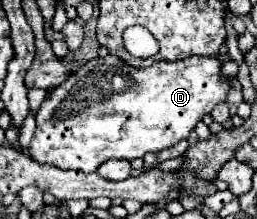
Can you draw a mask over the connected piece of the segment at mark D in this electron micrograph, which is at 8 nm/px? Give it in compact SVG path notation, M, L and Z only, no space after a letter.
M107 55L107 57L95 57L91 61L87 61L85 65L81 65L81 69L77 69L75 73L69 75L67 81L63 81L59 87L51 89L45 103L41 103L39 111L37 111L37 129L35 129L35 139L31 139L29 143L29 149L25 151L29 157L33 157L37 163L49 163L49 165L55 165L59 169L75 169L75 171L83 171L83 173L95 173L97 167L109 159L137 159L137 157L143 157L145 153L149 151L163 151L171 145L175 145L177 141L185 139L189 135L189 131L217 105L217 103L223 103L227 99L227 91L229 91L229 83L221 77L221 63L215 59L215 57L199 57L199 55L193 55L193 57L187 57L187 59L181 59L181 61L155 61L153 67L143 67L143 69L137 69L137 67L131 67L129 63L125 63L121 57L117 55Z

